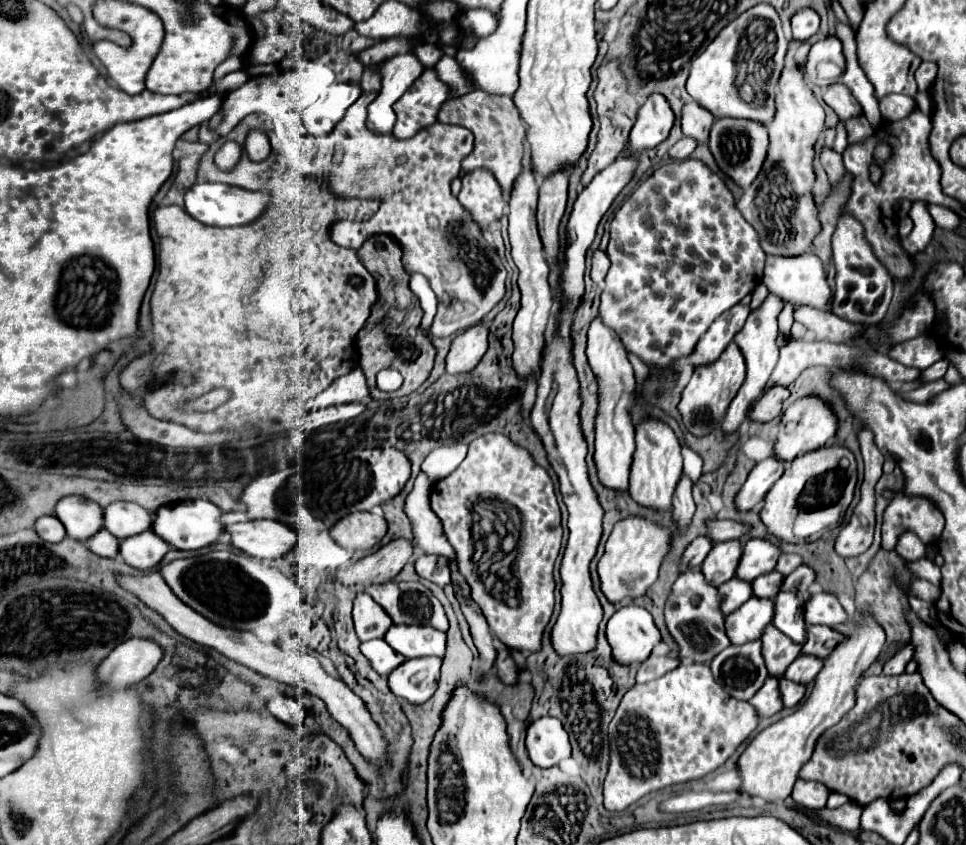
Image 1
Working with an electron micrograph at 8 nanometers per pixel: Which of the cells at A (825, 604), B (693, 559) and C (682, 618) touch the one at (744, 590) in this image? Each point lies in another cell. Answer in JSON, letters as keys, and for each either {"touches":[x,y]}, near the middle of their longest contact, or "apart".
{"A":"apart","B":"apart","C":{"touches":[720,602]}}

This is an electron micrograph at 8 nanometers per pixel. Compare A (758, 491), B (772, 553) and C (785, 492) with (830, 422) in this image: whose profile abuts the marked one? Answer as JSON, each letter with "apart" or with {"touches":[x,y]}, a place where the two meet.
{"A":{"touches":[780,458]},"B":"apart","C":{"touches":[809,451]}}

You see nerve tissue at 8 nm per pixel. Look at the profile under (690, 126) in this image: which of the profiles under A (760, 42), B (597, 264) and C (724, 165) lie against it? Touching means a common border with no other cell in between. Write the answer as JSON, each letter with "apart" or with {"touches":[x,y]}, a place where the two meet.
{"A":{"touches":[704,108]},"B":"apart","C":{"touches":[710,130]}}

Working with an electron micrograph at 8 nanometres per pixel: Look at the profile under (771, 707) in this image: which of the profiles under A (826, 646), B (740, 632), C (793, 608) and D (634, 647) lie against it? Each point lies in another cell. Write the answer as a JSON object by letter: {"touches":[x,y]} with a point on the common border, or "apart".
{"A":"apart","B":"apart","C":"apart","D":"apart"}

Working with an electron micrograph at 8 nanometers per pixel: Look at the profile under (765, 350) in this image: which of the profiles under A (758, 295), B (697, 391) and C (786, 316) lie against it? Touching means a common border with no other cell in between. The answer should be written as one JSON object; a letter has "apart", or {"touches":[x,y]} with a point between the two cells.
{"A":{"touches":[760,304]},"B":{"touches":[742,382]},"C":{"touches":[778,316]}}

